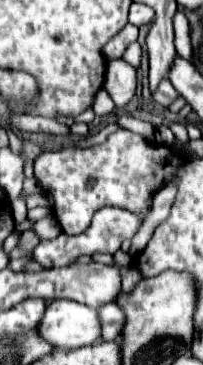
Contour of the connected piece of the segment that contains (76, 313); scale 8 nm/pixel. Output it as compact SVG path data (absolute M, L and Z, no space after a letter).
M58 299L46 307L44 319L38 323L38 335L56 349L78 349L100 341L98 311L76 301Z

